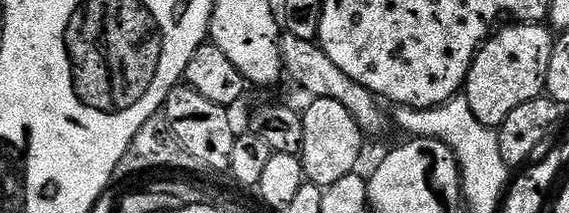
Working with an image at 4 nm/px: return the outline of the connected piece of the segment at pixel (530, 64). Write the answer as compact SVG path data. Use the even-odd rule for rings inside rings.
M508 21L497 26L476 50L464 78L462 97L470 105L470 113L495 129L514 105L522 105L522 101L541 94L553 38L553 32L543 22Z

